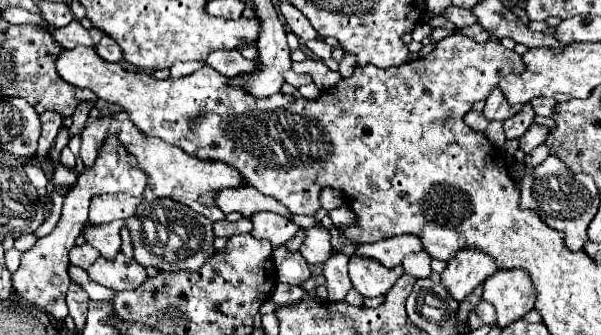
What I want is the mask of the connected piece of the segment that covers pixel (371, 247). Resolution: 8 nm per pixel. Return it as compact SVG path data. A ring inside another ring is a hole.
M396 235L392 239L358 245L354 257L376 259L384 267L392 269L392 267L400 265L406 255L418 253L418 251L422 251L422 243L420 243L420 239L416 239L416 235Z

